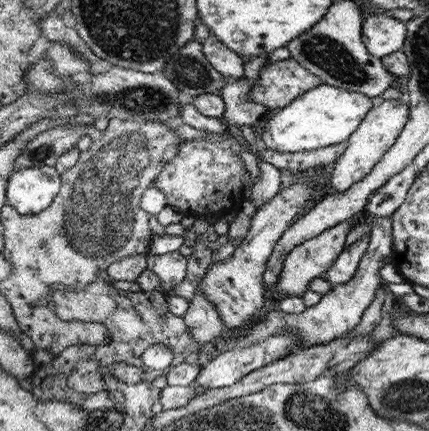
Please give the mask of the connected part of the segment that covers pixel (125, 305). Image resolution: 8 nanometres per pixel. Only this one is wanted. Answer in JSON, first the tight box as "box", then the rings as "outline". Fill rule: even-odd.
{"box":[48,251,200,387],"outline":[[[178,251],[163,255],[152,254],[146,265],[161,280],[161,285],[153,291],[143,289],[135,291],[123,291],[107,284],[103,279],[97,278],[86,288],[78,292],[73,289],[54,289],[53,298],[48,299],[49,308],[53,309],[63,321],[88,321],[103,324],[108,329],[109,339],[112,339],[111,346],[101,347],[99,354],[99,369],[109,367],[117,362],[125,362],[137,366],[144,372],[145,387],[151,385],[161,375],[167,375],[171,369],[182,362],[182,357],[190,353],[199,353],[200,346],[194,341],[194,337],[182,317],[173,315],[168,308],[167,296],[170,289],[179,285],[186,278],[187,257]],[[156,343],[163,343],[170,347],[175,359],[163,369],[151,369],[144,365],[142,360],[143,352]]]}

